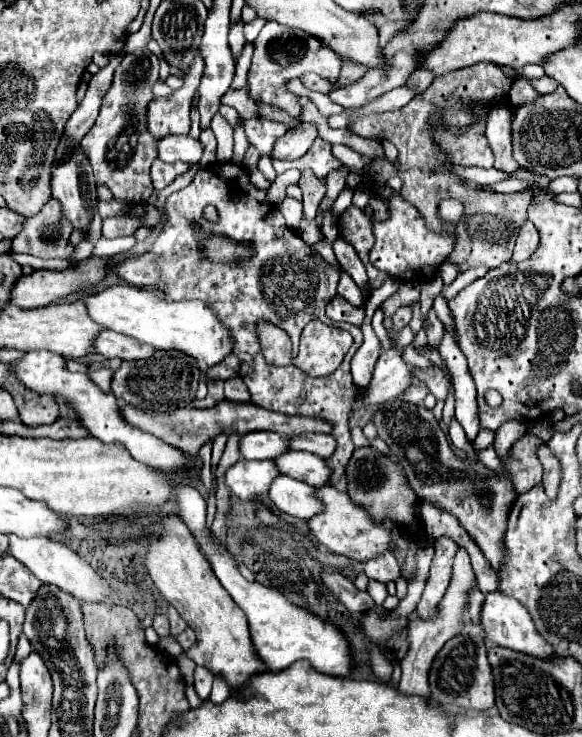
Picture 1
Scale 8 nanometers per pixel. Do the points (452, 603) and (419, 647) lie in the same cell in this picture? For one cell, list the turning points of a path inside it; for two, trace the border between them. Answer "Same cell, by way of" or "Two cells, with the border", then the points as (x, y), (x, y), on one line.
Same cell, by way of (432, 628), (418, 640)

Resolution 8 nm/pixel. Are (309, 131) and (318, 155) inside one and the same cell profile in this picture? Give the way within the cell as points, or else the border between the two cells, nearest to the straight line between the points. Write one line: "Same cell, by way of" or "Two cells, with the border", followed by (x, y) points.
Two cells, with the border (273, 160), (301, 159), (302, 155), (305, 155), (306, 151), (310, 150), (310, 147), (314, 144), (314, 141), (319, 137)

